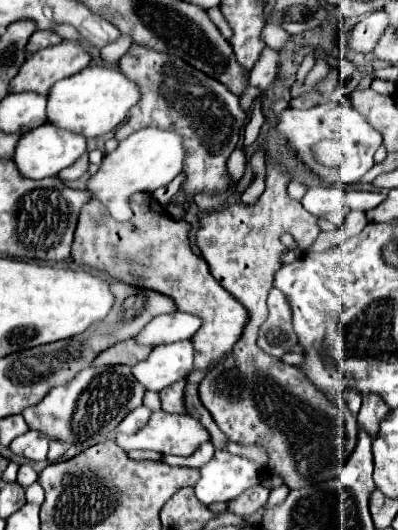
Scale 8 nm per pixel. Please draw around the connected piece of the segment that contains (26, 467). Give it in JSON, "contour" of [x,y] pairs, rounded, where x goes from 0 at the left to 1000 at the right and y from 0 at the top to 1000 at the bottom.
{"contour":[[[58,874],[48,881],[48,892],[43,892],[43,911],[58,915],[58,919],[73,919],[88,908],[93,908],[93,892],[83,889],[83,881],[73,874]]]}

